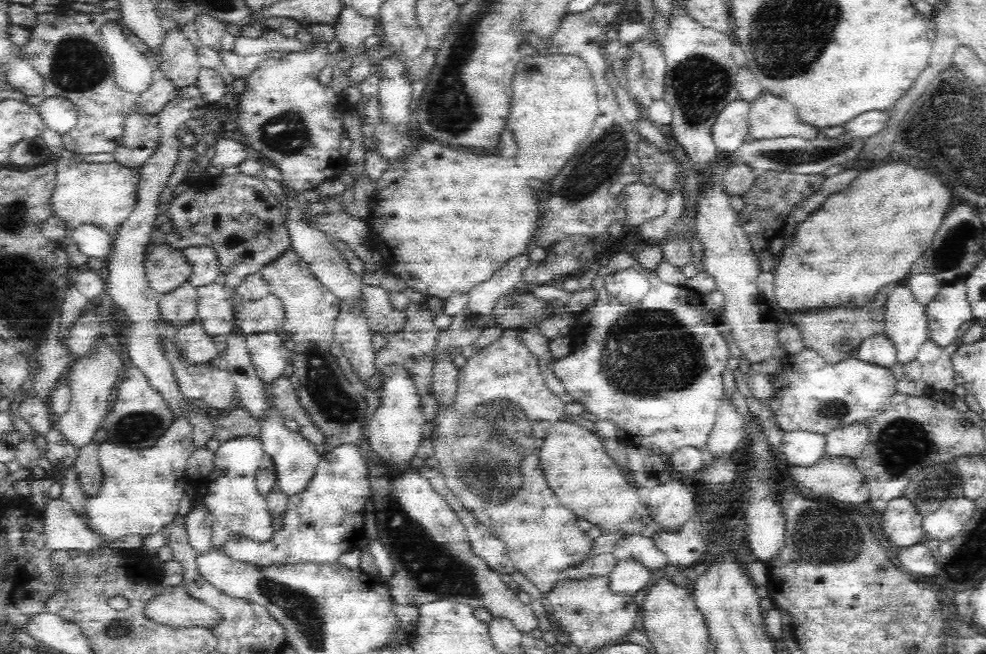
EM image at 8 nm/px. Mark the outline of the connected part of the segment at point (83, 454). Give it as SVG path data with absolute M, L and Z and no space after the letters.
M95 441L90 442L90 445L84 446L84 448L78 448L79 454L75 469L82 492L87 500L101 494L102 482L104 482L98 450L100 447Z

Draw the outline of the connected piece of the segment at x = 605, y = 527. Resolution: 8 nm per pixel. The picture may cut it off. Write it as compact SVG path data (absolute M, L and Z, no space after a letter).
M562 418L553 422L547 428L539 450L540 467L546 476L548 486L556 492L555 496L562 502L562 506L570 508L580 518L587 520L592 525L600 526L602 532L624 531L628 535L652 538L658 530L657 524L649 515L645 503L638 497L636 488L628 484L624 476L625 472L618 469L614 460L605 451L602 442L603 439L598 437L594 431L580 426L578 419L568 421L566 418Z

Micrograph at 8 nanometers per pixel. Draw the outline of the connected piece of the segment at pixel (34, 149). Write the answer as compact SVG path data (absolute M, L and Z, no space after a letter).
M36 135L16 142L12 147L8 165L25 170L38 167L42 163L49 164L53 159L51 149L46 146L44 138Z

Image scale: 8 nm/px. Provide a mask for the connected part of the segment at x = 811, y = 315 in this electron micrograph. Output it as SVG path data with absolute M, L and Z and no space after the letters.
M884 286L872 302L861 307L833 306L827 309L816 309L804 313L791 312L785 319L794 323L801 331L805 348L816 350L828 363L842 362L843 359L854 358L862 341L884 333L884 304L888 294L896 286Z

